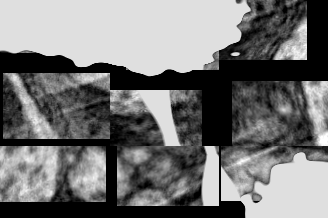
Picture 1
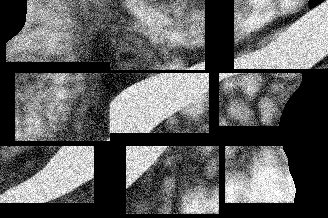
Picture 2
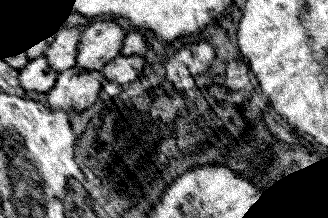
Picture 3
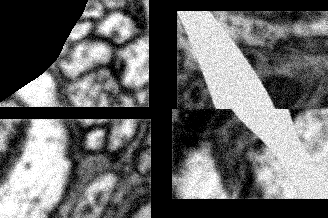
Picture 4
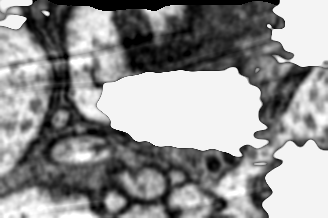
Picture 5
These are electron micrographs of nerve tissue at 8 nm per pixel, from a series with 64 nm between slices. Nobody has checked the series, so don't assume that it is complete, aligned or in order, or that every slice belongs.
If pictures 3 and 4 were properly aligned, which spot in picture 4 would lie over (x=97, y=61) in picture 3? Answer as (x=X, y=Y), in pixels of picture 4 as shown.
(x=117, y=80)

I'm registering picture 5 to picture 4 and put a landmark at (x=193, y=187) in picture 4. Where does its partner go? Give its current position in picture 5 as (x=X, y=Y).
(x=93, y=97)

